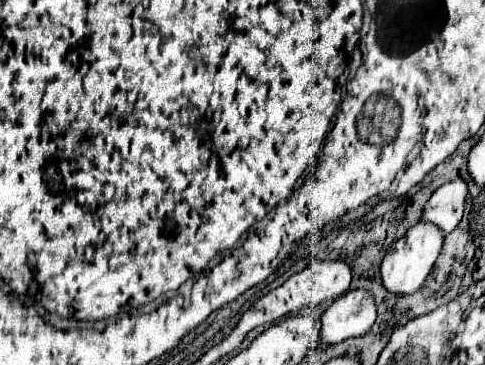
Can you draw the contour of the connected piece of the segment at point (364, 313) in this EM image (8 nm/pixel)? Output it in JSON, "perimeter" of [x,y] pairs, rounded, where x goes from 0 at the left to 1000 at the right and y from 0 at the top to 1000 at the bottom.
{"perimeter":[[[748,789],[720,795],[662,866],[662,937],[695,942],[728,921],[748,921],[773,888],[773,871],[773,811]]]}

